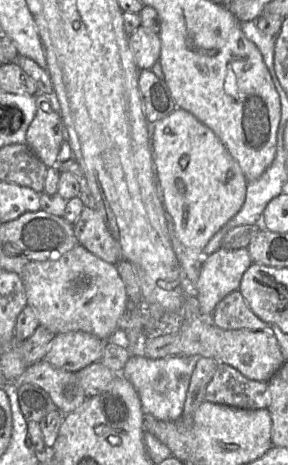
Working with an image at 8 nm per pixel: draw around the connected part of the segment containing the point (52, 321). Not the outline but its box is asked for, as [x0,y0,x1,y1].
[19,244,128,341]

